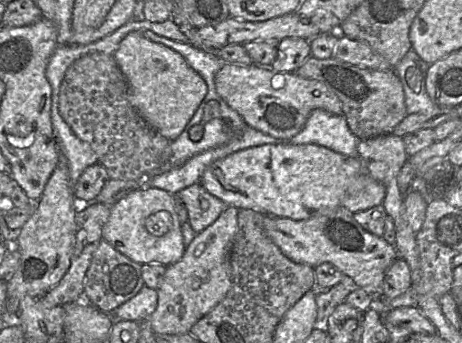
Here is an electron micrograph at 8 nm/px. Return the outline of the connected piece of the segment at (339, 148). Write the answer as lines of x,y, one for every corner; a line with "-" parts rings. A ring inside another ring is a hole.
314,109
303,129
289,139
289,144
317,144
344,156
358,156
357,138
349,129
345,116

